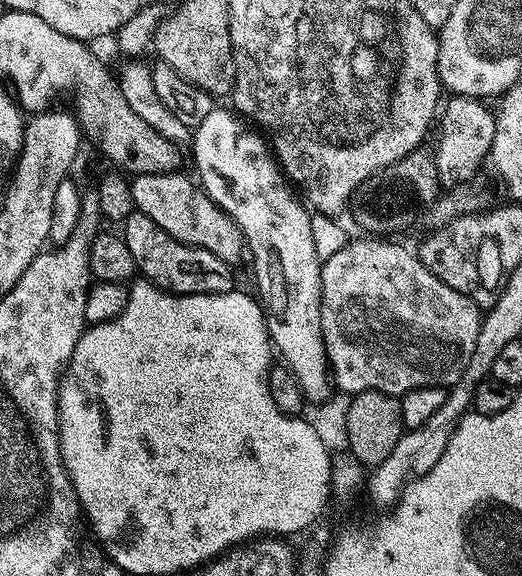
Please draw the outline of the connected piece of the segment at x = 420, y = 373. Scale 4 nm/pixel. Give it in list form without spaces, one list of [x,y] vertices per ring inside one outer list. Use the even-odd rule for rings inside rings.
[[[363,239],[367,241],[348,240],[347,245],[341,247],[331,258],[322,262],[321,271],[321,327],[323,328],[323,342],[327,348],[327,360],[331,366],[331,376],[334,384],[346,395],[364,393],[372,389],[381,391],[390,397],[401,398],[409,391],[417,387],[429,387],[430,385],[442,385],[450,387],[461,379],[462,372],[468,366],[473,356],[474,345],[478,342],[479,326],[481,322],[481,309],[474,301],[471,301],[461,291],[453,291],[437,275],[433,275],[431,269],[427,269],[419,262],[418,256],[411,253],[403,245],[394,245],[391,239]]]

